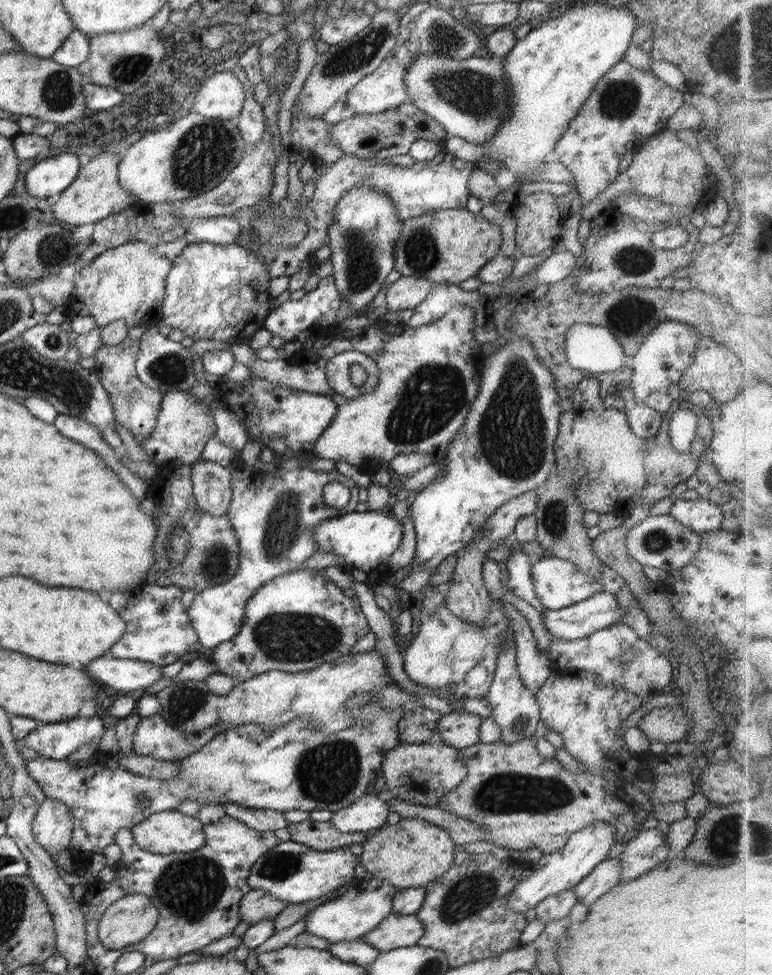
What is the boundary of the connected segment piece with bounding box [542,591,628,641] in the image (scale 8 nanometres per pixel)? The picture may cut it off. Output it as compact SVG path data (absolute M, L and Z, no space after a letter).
M603 591L560 611L546 610L542 614L542 623L556 639L579 640L621 623L626 612L628 610L624 611L618 604L616 595Z

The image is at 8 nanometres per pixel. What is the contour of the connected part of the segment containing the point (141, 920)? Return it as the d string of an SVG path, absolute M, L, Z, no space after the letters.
M146 895L125 896L112 903L100 919L100 942L110 950L136 944L154 930L158 919L158 909Z

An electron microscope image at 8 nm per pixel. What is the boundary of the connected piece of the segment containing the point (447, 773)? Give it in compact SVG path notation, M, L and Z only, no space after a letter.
M401 742L383 756L381 776L385 778L386 793L392 798L410 804L436 807L447 792L454 790L467 775L458 749L444 742L438 744L412 744Z

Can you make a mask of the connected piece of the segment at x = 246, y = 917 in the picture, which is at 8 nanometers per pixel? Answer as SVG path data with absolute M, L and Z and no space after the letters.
M252 889L242 897L239 905L241 921L252 925L278 916L279 912L285 910L288 903L274 898L267 890Z

